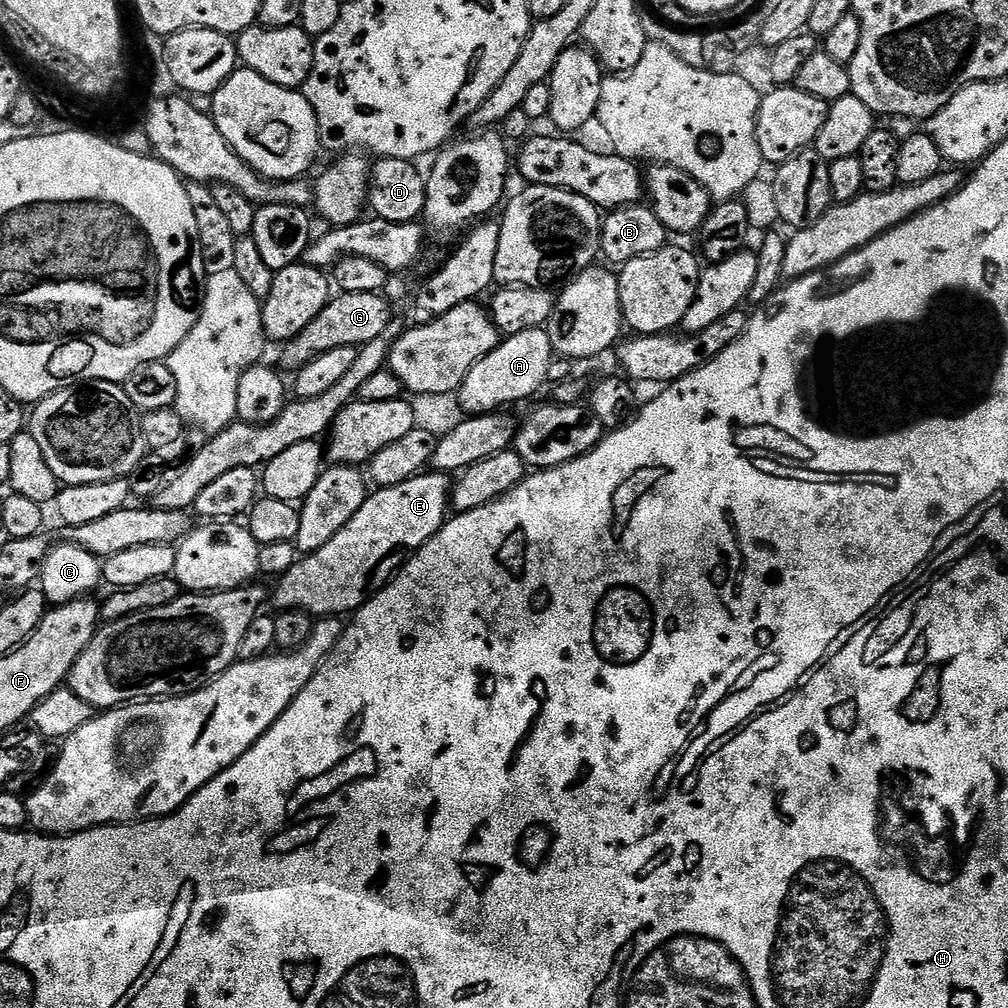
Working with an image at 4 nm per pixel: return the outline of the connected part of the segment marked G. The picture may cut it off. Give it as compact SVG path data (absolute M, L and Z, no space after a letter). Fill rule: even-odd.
M340 292L333 295L328 305L298 334L293 340L287 341L280 352L281 369L292 368L299 370L305 368L314 358L326 354L326 350L338 350L338 346L350 346L359 349L361 346L374 342L386 330L386 326L394 319L393 305L390 304L381 293L374 294L350 294Z

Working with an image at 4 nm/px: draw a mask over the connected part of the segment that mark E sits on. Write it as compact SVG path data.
M435 470L425 471L423 474L410 478L406 482L402 482L398 486L390 486L389 488L376 488L369 495L368 501L362 506L362 510L358 510L358 514L354 514L354 518L350 522L346 522L346 526L342 526L342 530L338 530L338 534L334 534L334 538L330 538L330 542L326 542L326 546L322 546L322 550L307 553L303 558L297 559L296 565L292 567L286 575L279 577L280 584L274 588L274 600L276 596L277 609L280 610L299 610L308 613L313 618L340 618L347 614L355 613L367 600L371 600L381 588L388 585L388 581L404 567L404 563L408 561L408 557L413 552L418 551L426 542L430 542L430 538L434 538L438 534L438 530L446 523L450 516L450 480L445 473Z

